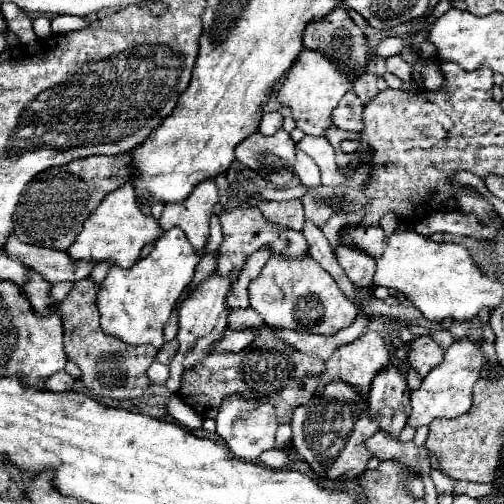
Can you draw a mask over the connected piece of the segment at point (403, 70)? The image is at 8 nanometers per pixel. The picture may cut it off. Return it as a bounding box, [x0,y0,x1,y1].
[387,56,413,82]

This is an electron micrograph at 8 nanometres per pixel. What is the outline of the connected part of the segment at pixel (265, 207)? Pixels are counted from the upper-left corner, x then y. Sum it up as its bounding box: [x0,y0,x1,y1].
[259,200,303,230]

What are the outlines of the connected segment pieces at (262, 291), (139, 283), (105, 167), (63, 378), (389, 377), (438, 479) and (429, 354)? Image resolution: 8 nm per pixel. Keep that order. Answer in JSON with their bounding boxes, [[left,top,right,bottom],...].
[[249,256,359,334],[97,228,201,348],[13,156,131,250],[45,372,73,392],[369,366,411,438],[431,470,457,496],[409,336,443,378]]

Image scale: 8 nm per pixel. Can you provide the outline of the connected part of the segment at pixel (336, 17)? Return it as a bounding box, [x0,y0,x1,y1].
[303,8,371,78]

